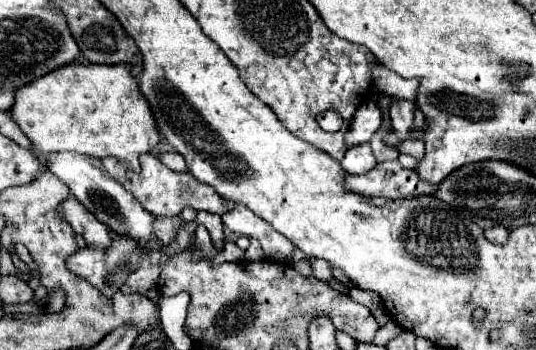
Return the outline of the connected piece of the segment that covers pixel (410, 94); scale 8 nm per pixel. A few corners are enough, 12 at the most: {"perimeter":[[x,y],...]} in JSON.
{"perimeter":[[375,68],[379,92],[415,100],[419,80],[403,80],[387,68]]}

